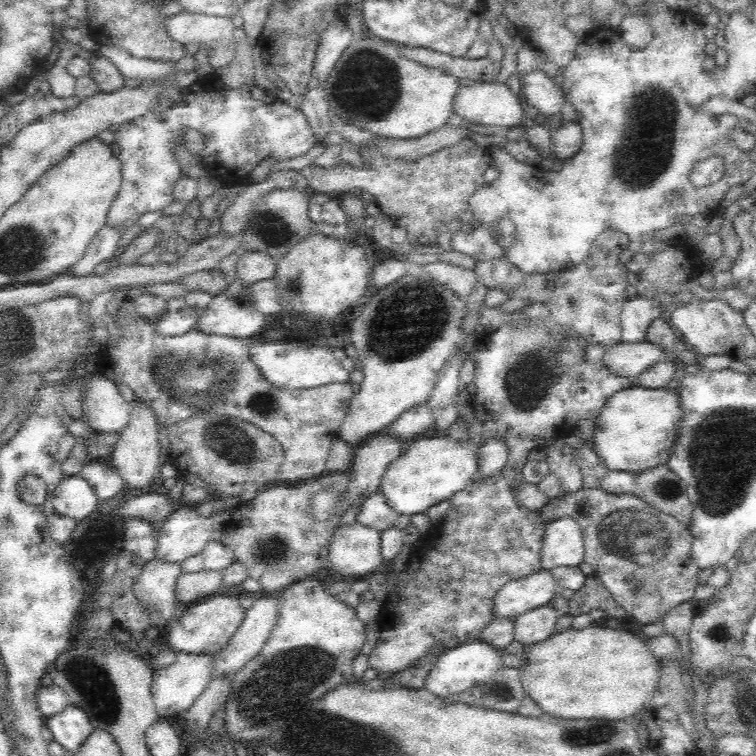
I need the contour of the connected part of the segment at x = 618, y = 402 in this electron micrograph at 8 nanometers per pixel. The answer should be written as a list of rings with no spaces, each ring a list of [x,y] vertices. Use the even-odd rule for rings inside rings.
[[[673,386],[666,389],[626,388],[615,392],[595,418],[593,449],[610,470],[630,473],[668,462],[683,414]]]

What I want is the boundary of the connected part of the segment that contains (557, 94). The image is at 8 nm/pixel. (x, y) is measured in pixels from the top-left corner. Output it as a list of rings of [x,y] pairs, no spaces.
[[[534,69],[521,76],[522,92],[528,104],[540,114],[558,114],[566,100],[562,87],[542,69]]]

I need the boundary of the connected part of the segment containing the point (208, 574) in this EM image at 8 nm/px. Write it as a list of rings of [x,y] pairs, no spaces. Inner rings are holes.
[[[215,570],[182,572],[176,579],[176,600],[180,604],[188,604],[216,592],[218,588],[223,588],[220,572]]]

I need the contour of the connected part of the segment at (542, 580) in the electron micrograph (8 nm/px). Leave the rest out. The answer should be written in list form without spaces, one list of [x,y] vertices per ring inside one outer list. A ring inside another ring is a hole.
[[[543,569],[520,580],[509,580],[494,597],[494,616],[515,619],[525,612],[546,606],[554,596],[556,586],[551,571]]]

